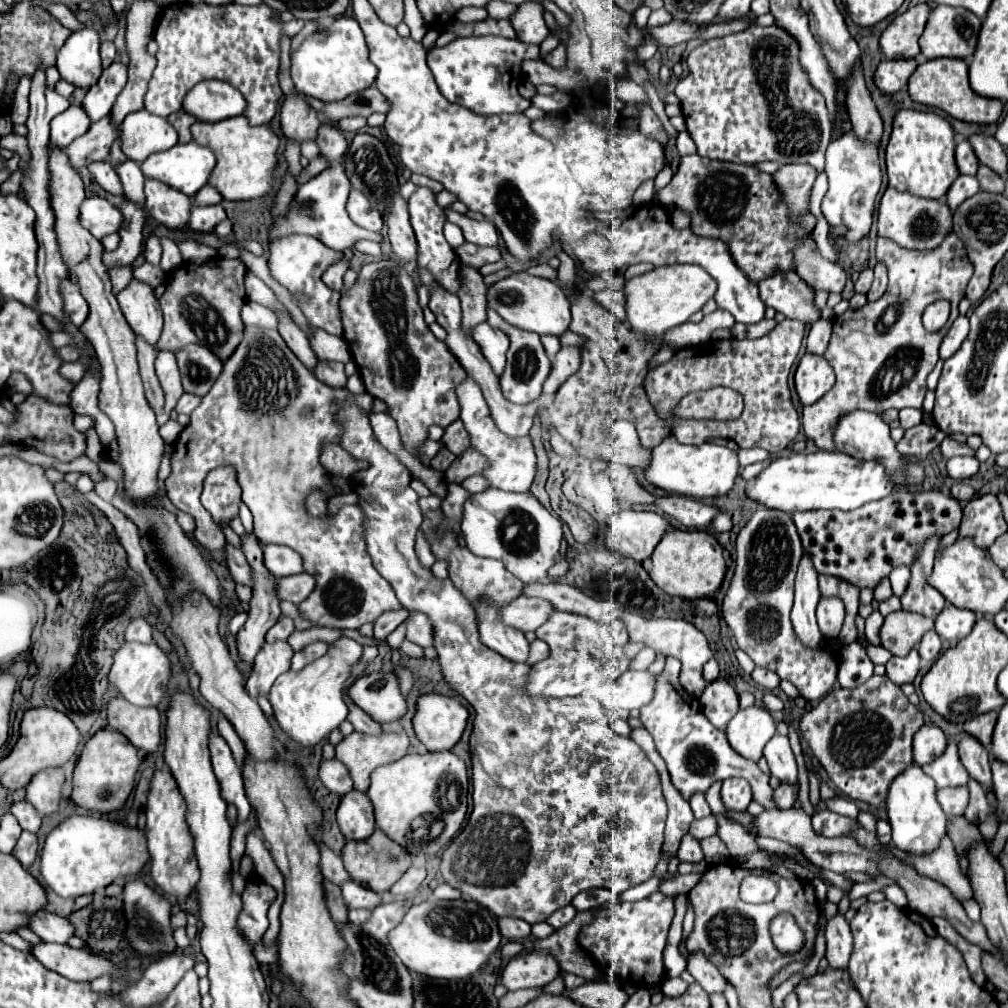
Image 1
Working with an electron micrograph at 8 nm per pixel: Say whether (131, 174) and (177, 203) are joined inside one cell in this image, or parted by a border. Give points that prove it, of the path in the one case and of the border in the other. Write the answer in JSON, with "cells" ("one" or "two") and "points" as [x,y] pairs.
{"cells":"two","points":[[145,177],[143,191],[146,197],[146,206],[148,207],[148,210],[151,214],[151,220]]}

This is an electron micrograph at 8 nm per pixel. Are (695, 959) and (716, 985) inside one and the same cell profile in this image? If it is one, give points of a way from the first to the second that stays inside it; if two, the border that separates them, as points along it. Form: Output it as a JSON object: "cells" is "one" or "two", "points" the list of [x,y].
{"cells":"one","points":[[704,981]]}

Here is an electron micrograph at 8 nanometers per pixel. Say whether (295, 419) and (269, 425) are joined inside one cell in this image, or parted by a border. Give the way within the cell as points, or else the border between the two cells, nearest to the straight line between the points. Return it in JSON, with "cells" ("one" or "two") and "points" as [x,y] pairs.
{"cells":"one","points":[[282,420]]}

